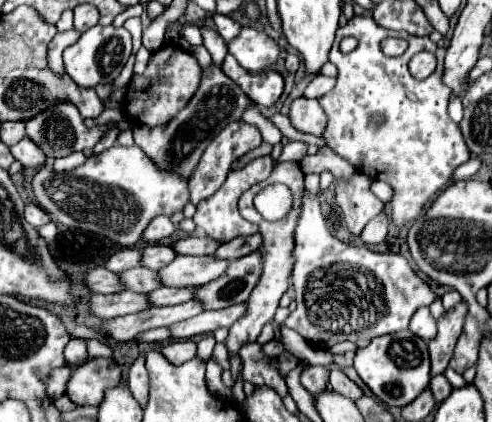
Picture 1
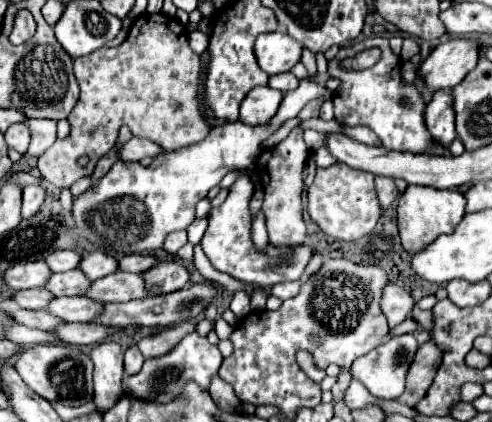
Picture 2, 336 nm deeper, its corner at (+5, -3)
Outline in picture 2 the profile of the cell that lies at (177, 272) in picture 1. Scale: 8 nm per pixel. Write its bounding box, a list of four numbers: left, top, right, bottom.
[84,272,144,302]

